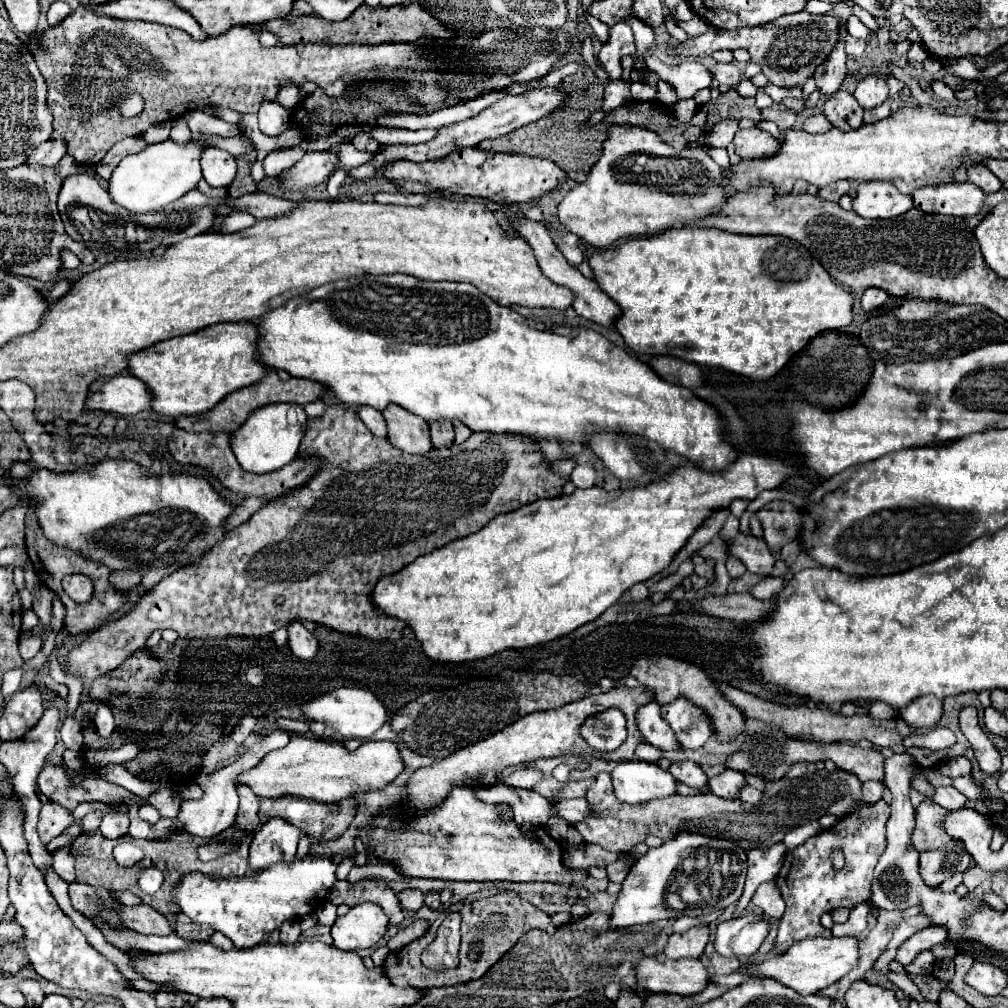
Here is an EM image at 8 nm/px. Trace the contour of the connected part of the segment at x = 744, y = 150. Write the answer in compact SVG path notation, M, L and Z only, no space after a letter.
M752 128L752 130L738 130L734 136L734 146L740 158L752 160L772 156L780 148L780 140L772 138L768 132Z

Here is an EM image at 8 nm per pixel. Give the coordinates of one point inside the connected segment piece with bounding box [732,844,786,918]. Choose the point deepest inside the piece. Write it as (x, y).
(763, 864)

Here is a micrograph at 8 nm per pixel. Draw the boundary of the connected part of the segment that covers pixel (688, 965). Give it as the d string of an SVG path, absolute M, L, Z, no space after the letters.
M666 954L644 958L638 964L638 982L650 992L670 992L678 996L700 994L710 976L700 958L670 960Z

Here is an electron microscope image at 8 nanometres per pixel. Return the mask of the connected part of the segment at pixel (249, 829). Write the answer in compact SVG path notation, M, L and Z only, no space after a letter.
M238 786L238 796L240 796L240 808L234 820L234 828L242 830L244 834L252 834L260 826L258 798L246 786Z

